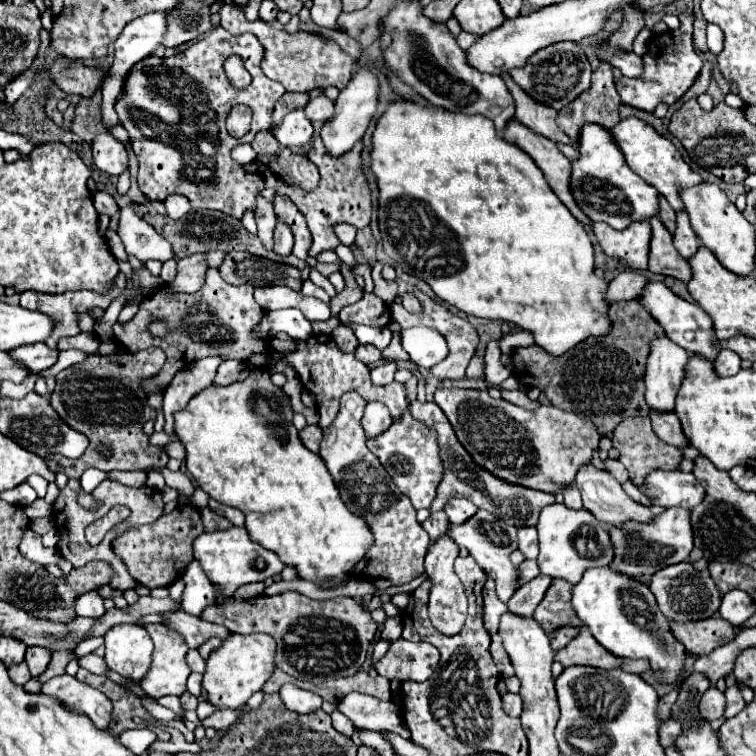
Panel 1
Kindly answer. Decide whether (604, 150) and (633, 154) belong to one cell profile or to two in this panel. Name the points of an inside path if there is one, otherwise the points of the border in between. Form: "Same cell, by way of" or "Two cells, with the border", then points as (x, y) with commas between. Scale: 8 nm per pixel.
Two cells, with the border (608, 129), (610, 136), (614, 139), (614, 143), (616, 143), (620, 152), (624, 155), (626, 164), (648, 184), (656, 188), (659, 195)

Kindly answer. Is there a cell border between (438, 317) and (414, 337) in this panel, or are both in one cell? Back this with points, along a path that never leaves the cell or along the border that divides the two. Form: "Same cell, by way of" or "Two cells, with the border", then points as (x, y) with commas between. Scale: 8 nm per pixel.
Two cells, with the border (402, 329), (427, 326), (436, 329), (444, 336), (449, 350), (448, 356), (430, 369)

